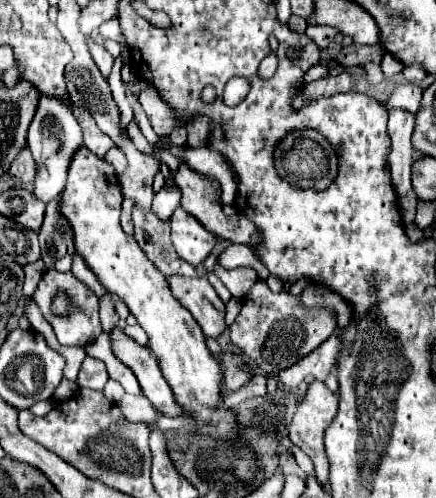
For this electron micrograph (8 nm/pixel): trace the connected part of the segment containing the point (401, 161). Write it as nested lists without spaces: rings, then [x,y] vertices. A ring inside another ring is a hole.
[[[393,108],[389,110],[389,138],[391,138],[391,182],[397,196],[407,196],[411,192],[411,162],[413,162],[413,146],[411,146],[411,130],[415,126],[415,116],[407,110]]]

